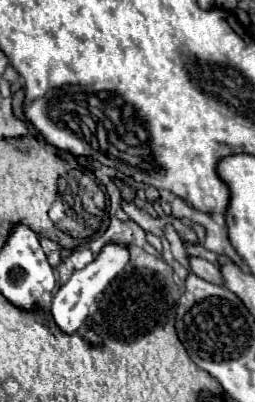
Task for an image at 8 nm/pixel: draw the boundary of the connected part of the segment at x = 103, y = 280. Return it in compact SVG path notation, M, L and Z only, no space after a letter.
M108 244L108 246L102 248L100 256L92 264L88 264L86 268L74 272L68 278L68 282L64 286L60 286L60 290L56 292L56 296L52 300L52 306L50 306L50 314L52 314L54 322L56 322L56 326L60 328L60 332L74 334L84 326L84 322L88 320L88 316L96 308L96 298L120 274L120 270L126 264L128 264L128 250L124 246L118 246L118 244Z

